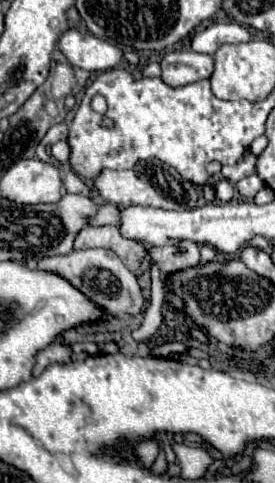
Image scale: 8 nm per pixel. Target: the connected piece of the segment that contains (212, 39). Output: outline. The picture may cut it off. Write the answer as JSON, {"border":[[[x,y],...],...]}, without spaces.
{"border":[[[214,23],[194,37],[192,49],[200,53],[214,53],[216,47],[224,43],[246,43],[250,39],[250,31],[238,23]]]}

